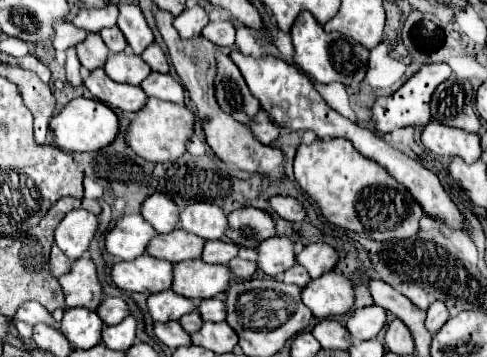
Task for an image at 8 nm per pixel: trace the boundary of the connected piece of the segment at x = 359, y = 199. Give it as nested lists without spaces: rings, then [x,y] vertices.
[[[346,138],[332,140],[316,140],[308,146],[300,144],[294,158],[294,176],[300,188],[318,204],[322,216],[344,230],[364,232],[374,240],[394,240],[394,238],[410,238],[418,232],[420,216],[424,214],[420,204],[410,196],[410,192],[398,184],[380,164],[364,158]]]

